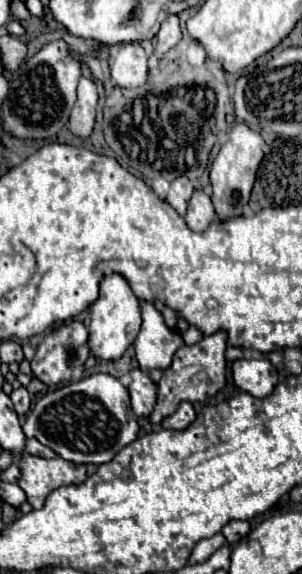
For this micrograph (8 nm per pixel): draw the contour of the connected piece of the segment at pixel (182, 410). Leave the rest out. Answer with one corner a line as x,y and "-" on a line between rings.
180,402
180,406
176,408
176,412
174,412
172,416
164,418
160,426
162,426
162,428
182,430
182,428
186,428
186,426
190,426
190,424
194,422
194,416
196,416
196,412
194,412
192,404
190,404
190,402

